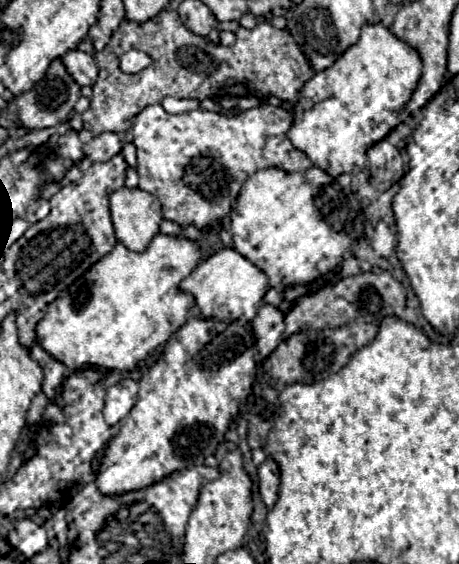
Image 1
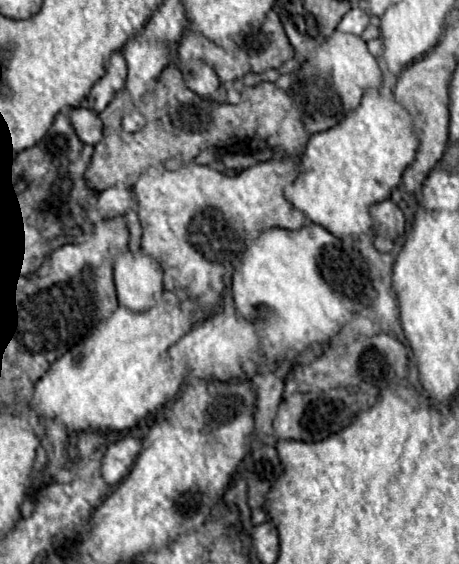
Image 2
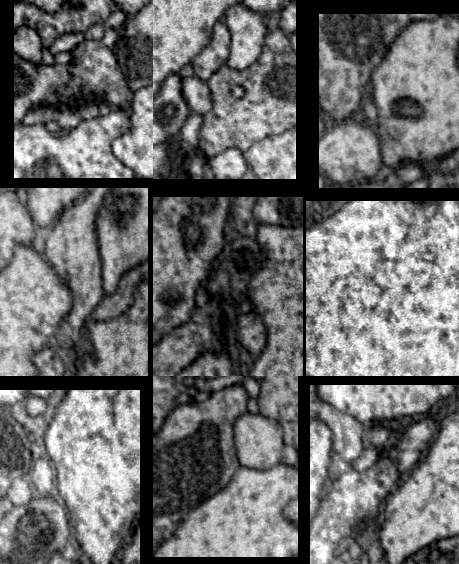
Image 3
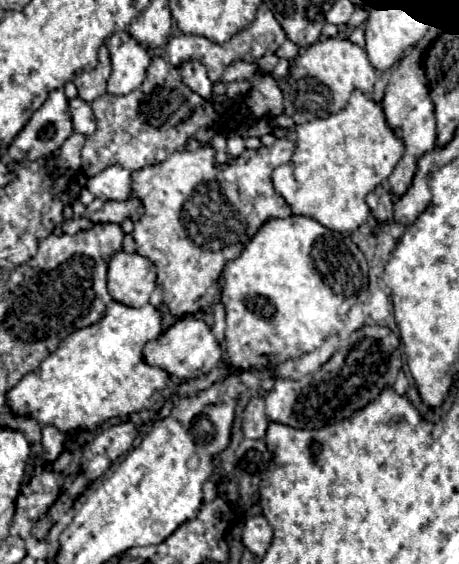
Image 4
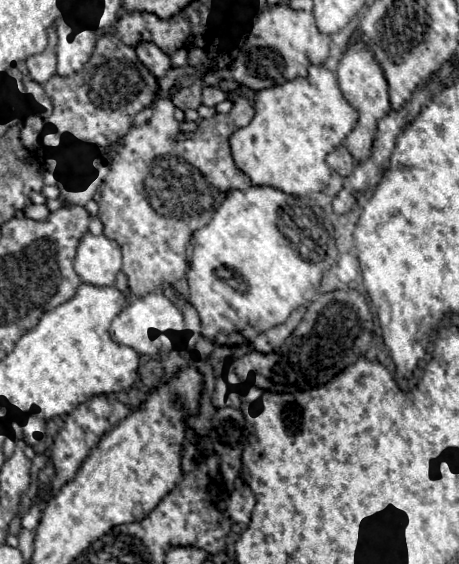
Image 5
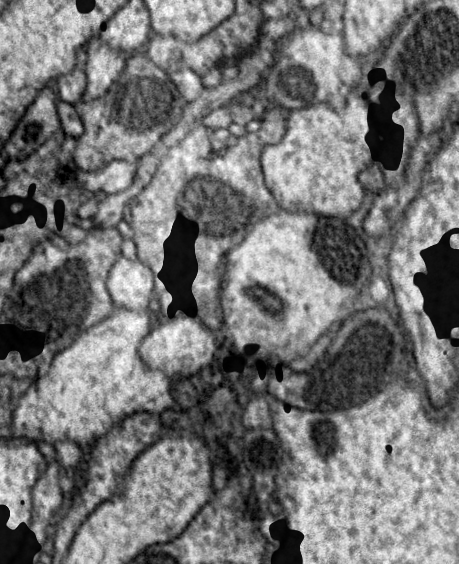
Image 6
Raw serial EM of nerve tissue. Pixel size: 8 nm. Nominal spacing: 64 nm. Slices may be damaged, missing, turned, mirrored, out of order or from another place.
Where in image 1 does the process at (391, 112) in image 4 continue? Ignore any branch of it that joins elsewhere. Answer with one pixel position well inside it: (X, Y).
(424, 24)

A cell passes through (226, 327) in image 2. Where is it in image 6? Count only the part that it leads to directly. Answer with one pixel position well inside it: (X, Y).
(181, 347)

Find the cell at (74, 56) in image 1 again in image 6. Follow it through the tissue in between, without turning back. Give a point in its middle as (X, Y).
(70, 121)

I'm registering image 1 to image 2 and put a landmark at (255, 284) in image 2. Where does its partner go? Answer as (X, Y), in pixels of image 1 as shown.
(253, 226)

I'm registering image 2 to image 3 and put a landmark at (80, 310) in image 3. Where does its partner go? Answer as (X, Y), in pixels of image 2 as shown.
(424, 164)

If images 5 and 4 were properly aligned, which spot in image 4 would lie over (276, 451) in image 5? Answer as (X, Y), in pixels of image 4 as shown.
(296, 486)

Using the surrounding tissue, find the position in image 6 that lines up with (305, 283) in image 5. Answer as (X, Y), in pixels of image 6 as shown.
(337, 301)

